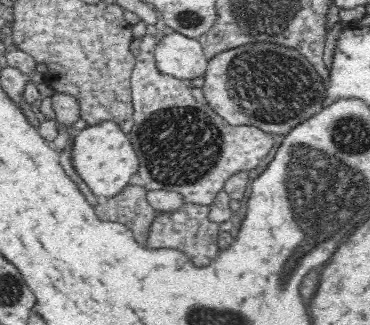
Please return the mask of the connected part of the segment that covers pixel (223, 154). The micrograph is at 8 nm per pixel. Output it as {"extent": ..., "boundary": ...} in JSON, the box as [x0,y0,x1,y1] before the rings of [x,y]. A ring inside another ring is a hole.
{"extent":[128,33,275,205],"boundary":[[[150,33],[141,38],[140,54],[135,58],[130,81],[131,98],[136,114],[133,128],[128,132],[132,146],[140,161],[138,176],[150,190],[168,190],[181,193],[188,203],[212,205],[220,193],[225,192],[227,180],[236,173],[252,170],[268,156],[275,146],[275,138],[254,126],[230,126],[216,114],[208,103],[194,99],[190,83],[174,77],[165,77],[155,66],[155,49],[158,41]]]}

